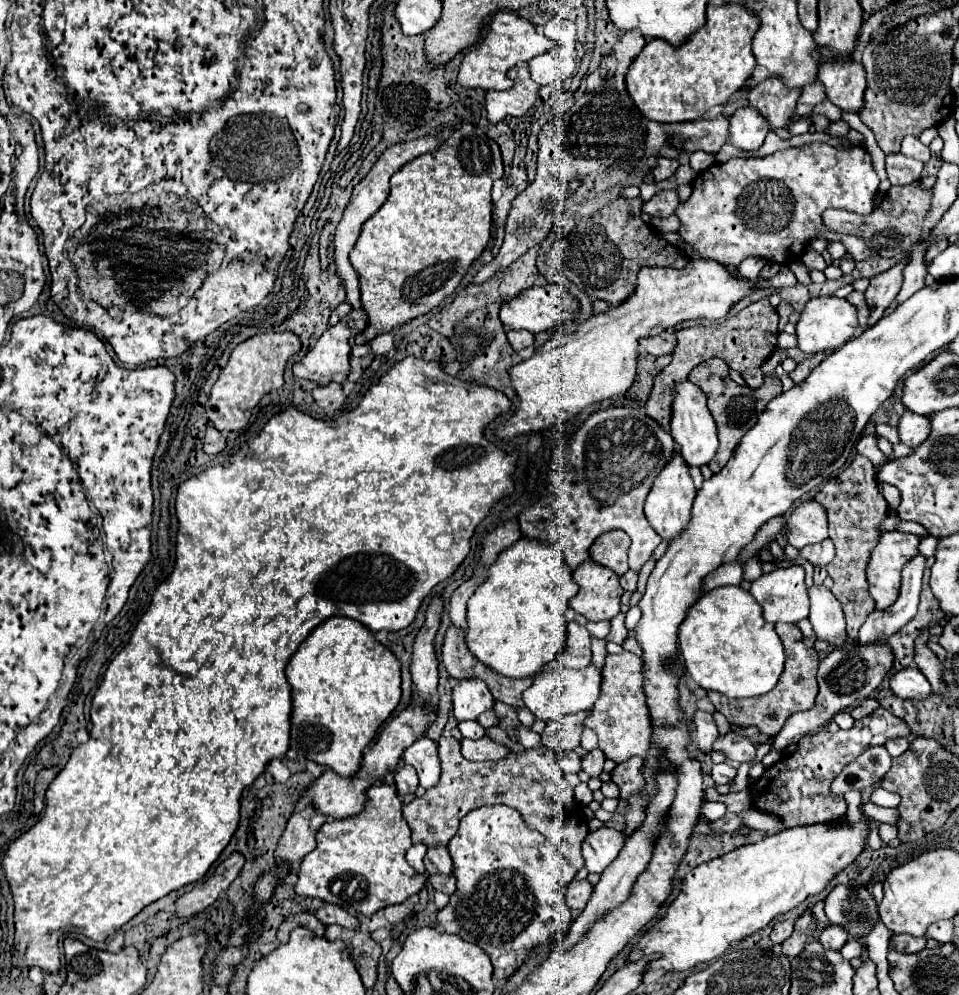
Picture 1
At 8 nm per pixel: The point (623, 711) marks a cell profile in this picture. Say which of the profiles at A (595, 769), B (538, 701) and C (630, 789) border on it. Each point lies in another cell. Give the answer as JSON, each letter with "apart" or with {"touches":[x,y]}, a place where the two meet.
{"A":{"touches":[603,752]},"B":{"touches":[601,689]},"C":{"touches":[630,758]}}

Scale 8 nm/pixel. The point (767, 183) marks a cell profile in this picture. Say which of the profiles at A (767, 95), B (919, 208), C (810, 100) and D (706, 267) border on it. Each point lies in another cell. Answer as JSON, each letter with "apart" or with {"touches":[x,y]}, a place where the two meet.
{"A":"apart","B":{"touches":[845,233]},"C":"apart","D":{"touches":[715,260]}}

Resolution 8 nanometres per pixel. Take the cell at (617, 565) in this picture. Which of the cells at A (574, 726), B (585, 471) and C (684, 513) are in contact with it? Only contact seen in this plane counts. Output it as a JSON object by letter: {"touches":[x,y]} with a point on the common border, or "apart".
{"A":"apart","B":{"touches":[610,530]},"C":"apart"}

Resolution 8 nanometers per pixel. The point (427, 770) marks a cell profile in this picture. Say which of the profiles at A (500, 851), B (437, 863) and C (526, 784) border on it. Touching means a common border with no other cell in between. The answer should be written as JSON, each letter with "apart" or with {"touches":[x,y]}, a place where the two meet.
{"A":"apart","B":"apart","C":{"touches":[440,766]}}

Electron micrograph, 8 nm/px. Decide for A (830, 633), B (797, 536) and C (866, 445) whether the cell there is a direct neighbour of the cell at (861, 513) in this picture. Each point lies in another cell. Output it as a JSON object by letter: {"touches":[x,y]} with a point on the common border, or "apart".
{"A":{"touches":[842,611]},"B":{"touches":[825,514]},"C":{"touches":[865,456]}}

